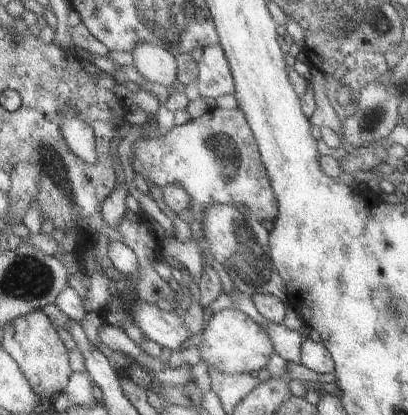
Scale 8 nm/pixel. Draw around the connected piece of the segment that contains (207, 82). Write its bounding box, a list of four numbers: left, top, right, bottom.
[195,43,234,100]

